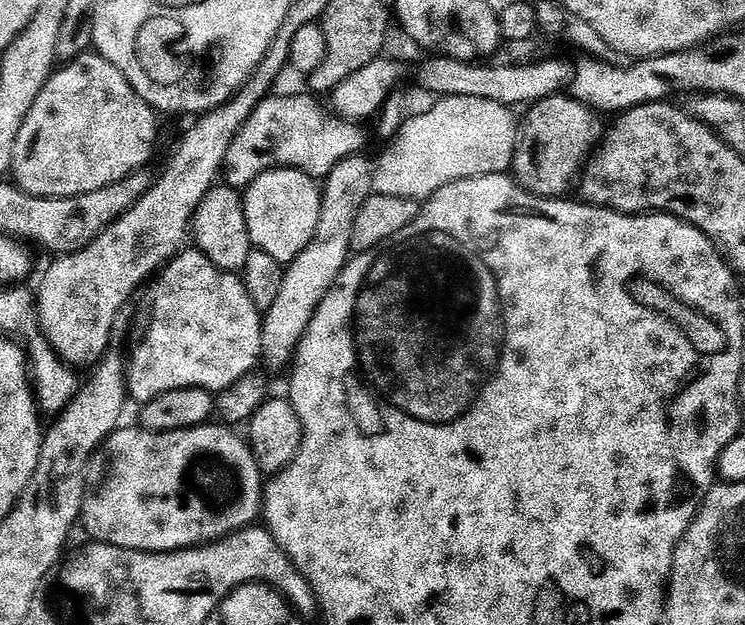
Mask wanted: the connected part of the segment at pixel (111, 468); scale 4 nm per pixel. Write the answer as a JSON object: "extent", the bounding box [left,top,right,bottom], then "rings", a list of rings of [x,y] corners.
{"extent":[79,422,265,552],"rings":[[[216,422],[201,424],[199,428],[174,430],[173,432],[147,432],[139,426],[127,428],[121,426],[110,433],[103,444],[93,452],[86,465],[84,473],[84,497],[80,507],[79,523],[89,532],[91,539],[98,544],[109,544],[126,550],[139,552],[181,552],[183,548],[203,548],[205,544],[213,544],[215,540],[225,540],[243,528],[253,527],[261,519],[264,502],[265,477],[260,471],[258,462],[250,450],[247,439],[240,436],[239,431],[228,426],[221,426]]]}

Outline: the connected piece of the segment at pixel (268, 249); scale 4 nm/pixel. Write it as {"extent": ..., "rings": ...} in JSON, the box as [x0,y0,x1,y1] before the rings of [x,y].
{"extent":[243,166,321,265],"rings":[[[279,166],[263,172],[260,177],[249,184],[243,193],[244,213],[246,214],[246,226],[250,230],[252,247],[260,248],[270,258],[277,260],[279,264],[289,265],[314,238],[314,230],[318,230],[318,214],[320,213],[321,185],[315,179],[302,174],[296,168],[281,168]]]}

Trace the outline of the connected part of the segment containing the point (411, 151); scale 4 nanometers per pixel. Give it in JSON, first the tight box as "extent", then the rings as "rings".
{"extent":[372,96,518,201],"rings":[[[446,96],[435,101],[433,108],[428,108],[425,112],[420,112],[417,116],[409,115],[403,126],[398,130],[398,134],[390,141],[387,141],[384,153],[380,156],[378,163],[372,169],[372,190],[377,196],[393,196],[394,198],[410,198],[411,200],[425,201],[428,197],[442,190],[442,186],[453,184],[459,180],[473,180],[479,176],[489,176],[490,174],[504,174],[512,168],[512,159],[516,153],[516,138],[518,135],[518,120],[512,117],[513,109],[506,104],[490,102],[486,98],[454,98]]]}

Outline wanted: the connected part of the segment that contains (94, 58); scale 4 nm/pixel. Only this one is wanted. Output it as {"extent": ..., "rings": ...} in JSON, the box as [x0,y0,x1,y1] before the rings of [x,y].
{"extent":[10,54,157,200],"rings":[[[99,54],[91,55],[80,56],[77,60],[70,61],[65,68],[60,66],[53,71],[51,78],[49,78],[42,90],[42,94],[38,94],[38,102],[34,102],[34,107],[30,109],[30,114],[26,114],[26,122],[22,122],[22,130],[18,130],[18,142],[14,142],[14,158],[12,159],[10,176],[16,187],[22,189],[26,194],[50,198],[51,200],[85,196],[86,194],[94,194],[96,190],[114,186],[126,179],[127,176],[132,176],[135,172],[149,167],[147,164],[151,162],[152,155],[156,152],[157,113],[134,91],[128,79],[110,61],[102,58]]]}

